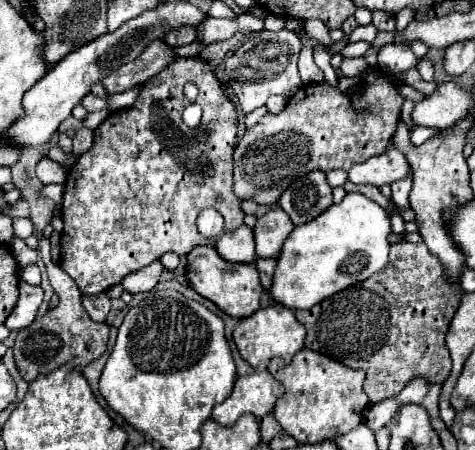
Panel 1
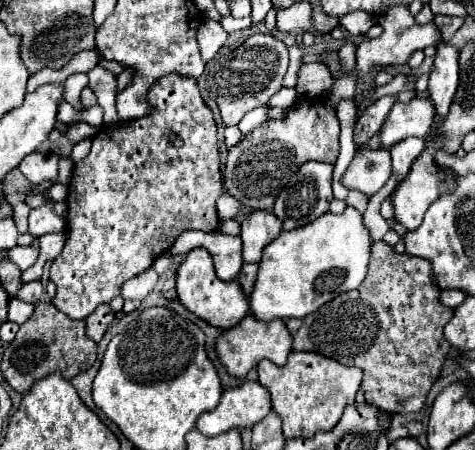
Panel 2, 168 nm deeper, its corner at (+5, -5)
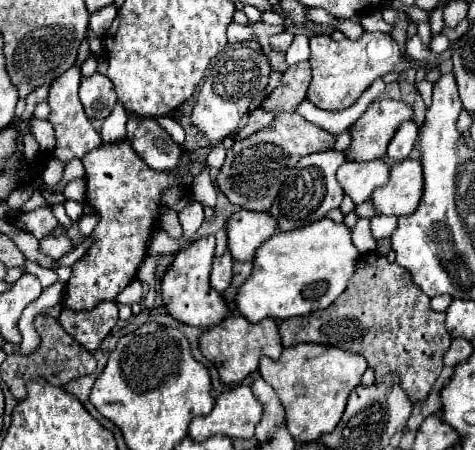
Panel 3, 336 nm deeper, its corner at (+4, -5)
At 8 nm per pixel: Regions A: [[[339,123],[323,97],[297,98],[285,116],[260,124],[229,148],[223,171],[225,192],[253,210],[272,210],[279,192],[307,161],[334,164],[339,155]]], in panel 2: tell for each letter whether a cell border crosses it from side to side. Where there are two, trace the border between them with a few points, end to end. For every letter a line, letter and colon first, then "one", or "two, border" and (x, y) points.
A: one

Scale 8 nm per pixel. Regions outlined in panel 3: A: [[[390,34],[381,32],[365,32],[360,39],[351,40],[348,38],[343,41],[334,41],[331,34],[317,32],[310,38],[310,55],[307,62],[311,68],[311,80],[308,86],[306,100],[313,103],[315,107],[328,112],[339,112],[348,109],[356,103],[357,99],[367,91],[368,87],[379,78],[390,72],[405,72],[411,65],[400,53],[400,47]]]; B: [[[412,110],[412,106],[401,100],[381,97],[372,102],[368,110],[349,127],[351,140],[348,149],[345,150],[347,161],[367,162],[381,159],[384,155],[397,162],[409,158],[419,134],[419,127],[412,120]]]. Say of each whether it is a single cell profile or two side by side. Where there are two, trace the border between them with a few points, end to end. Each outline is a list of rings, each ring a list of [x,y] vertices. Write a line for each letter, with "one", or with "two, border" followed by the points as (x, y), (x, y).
A: one
B: two, border (411, 120), (404, 120), (397, 127), (387, 143), (386, 154)

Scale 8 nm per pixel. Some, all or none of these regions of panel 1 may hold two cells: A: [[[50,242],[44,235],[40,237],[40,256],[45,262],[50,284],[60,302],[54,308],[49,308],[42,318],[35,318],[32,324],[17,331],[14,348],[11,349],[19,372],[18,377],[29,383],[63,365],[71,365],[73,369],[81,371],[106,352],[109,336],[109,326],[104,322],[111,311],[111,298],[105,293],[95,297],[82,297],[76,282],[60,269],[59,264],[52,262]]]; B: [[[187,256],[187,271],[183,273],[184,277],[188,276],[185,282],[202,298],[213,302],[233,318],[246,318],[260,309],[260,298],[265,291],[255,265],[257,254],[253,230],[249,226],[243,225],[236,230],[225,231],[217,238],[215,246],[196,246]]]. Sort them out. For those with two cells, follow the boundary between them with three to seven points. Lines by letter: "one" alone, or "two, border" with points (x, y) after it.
A: two, border (82, 297), (81, 304), (89, 317), (103, 323)
B: two, border (215, 246), (217, 252), (226, 261), (254, 263)

